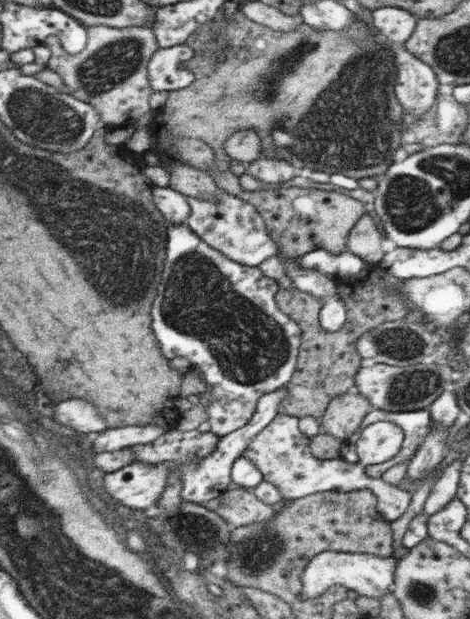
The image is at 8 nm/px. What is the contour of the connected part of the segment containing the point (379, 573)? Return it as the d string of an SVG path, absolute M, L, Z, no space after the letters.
M323 551L313 556L301 572L303 597L314 598L331 586L343 586L347 590L356 591L359 596L381 599L387 592L392 591L397 563L398 558L395 554L391 557L377 557L363 553Z

